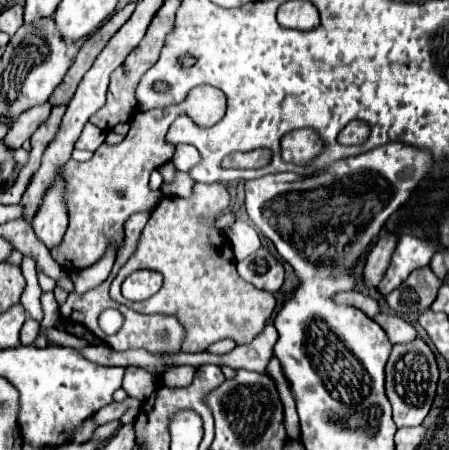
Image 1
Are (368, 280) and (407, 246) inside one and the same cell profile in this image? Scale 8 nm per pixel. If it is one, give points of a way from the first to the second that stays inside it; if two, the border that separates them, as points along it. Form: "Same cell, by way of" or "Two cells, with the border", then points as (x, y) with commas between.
Two cells, with the border (376, 288), (381, 283), (381, 280), (383, 279), (385, 272), (387, 272), (388, 267), (390, 266), (393, 252), (397, 247), (398, 235)

